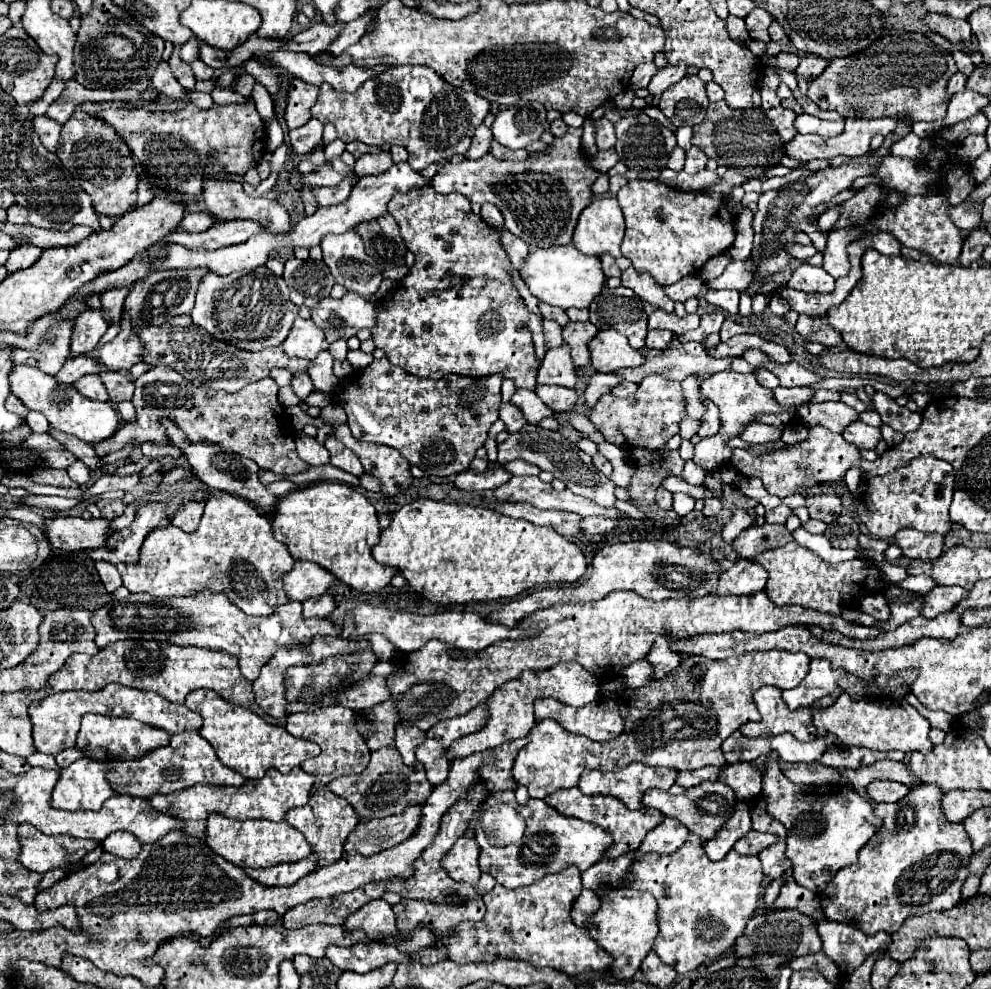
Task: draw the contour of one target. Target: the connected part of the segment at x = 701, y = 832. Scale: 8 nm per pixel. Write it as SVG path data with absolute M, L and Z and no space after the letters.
M706 781L692 789L686 789L686 787L680 787L674 783L668 791L660 791L660 789L646 791L642 797L642 805L662 811L666 817L676 819L688 831L696 833L702 839L712 839L712 837L716 837L716 831L728 821L728 807L730 807L730 817L732 817L734 807L736 807L736 797L734 797L732 789L720 781L716 781L716 783Z

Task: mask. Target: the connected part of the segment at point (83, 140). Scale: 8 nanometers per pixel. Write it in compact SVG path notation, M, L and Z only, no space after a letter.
M78 107L68 119L68 123L62 125L60 143L62 145L58 149L58 157L62 165L78 179L82 189L92 197L96 213L120 217L132 209L132 205L136 203L138 175L130 149L110 125L96 117L90 117Z

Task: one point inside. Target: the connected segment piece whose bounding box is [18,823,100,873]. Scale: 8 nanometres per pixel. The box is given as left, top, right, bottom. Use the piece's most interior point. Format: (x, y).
(40, 852)

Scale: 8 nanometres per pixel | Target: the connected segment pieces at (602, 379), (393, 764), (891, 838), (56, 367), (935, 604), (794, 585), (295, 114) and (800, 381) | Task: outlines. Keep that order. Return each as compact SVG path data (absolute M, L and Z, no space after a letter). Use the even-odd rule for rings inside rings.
M594 373L588 387L586 387L586 391L584 391L586 403L592 407L600 399L600 395L610 393L622 381L624 379L620 379L620 375L616 375L616 373Z
M382 747L380 751L372 753L368 767L358 775L338 777L326 785L334 795L344 797L360 817L360 821L382 819L388 815L404 813L410 805L424 805L432 785L426 779L424 767L416 763L416 767L406 767L396 751L396 747Z
M935 784L912 787L912 791L896 803L878 803L876 815L884 827L860 849L856 865L842 867L834 879L822 891L822 909L826 919L854 925L864 933L896 933L896 929L910 915L924 915L928 911L942 911L954 907L962 897L960 889L964 879L970 875L968 863L972 857L972 843L962 823L950 823L942 811L944 791Z
M58 323L51 328L50 335L46 337L48 343L44 343L36 351L14 349L12 361L14 361L14 365L24 363L24 365L38 367L42 373L56 375L60 371L60 367L64 365L64 361L70 357L70 335L72 335L72 325Z
M938 585L928 595L924 595L924 607L922 607L920 615L932 619L932 617L936 617L944 611L950 611L964 595L966 595L966 591L962 587L942 587L942 585Z
M794 541L786 543L784 547L778 549L766 549L760 555L752 557L754 563L766 567L768 571L768 583L764 587L764 593L776 603L776 605L788 605L788 603L798 603L822 613L830 615L842 615L844 607L856 609L858 601L868 595L876 595L882 591L884 581L882 581L882 571L876 567L872 559L850 559L838 565L828 565L820 561L812 551L796 545Z
M290 77L288 81L288 103L284 109L284 121L288 129L296 129L310 119L310 107L316 103L318 87L304 83L302 79Z
M790 361L790 363L784 363L784 365L780 365L780 363L766 363L755 367L755 370L760 368L772 371L780 379L782 387L804 387L804 385L810 385L810 383L816 383L816 381L822 379L820 375L804 369L796 361Z

